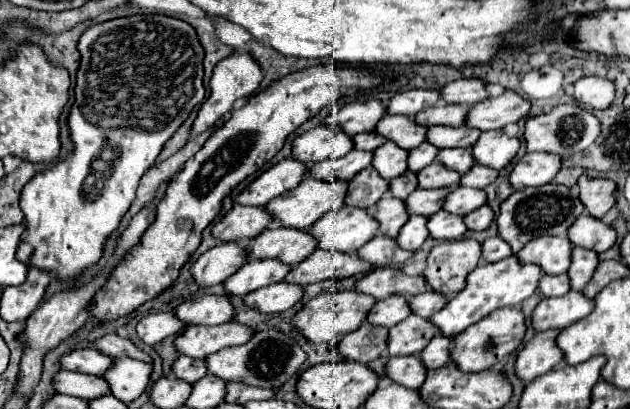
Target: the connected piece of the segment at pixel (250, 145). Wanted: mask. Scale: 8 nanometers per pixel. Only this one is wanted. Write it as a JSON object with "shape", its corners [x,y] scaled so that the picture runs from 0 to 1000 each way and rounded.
{"shape":[[[517,154],[454,183],[425,218],[400,232],[387,262],[371,267],[368,286],[337,325],[324,359],[298,389],[292,413],[267,447],[263,472],[248,506],[251,531],[229,565],[222,594],[187,638],[168,697],[149,721],[149,741],[140,751],[143,780],[156,780],[156,795],[162,795],[203,775],[225,741],[263,711],[321,594],[321,565],[352,516],[356,482],[365,477],[381,443],[416,413],[419,399],[451,359],[454,335],[486,291],[505,281],[514,257],[537,237],[562,232],[565,222],[587,222],[603,203],[606,188],[594,183],[587,169],[546,169]]]}

